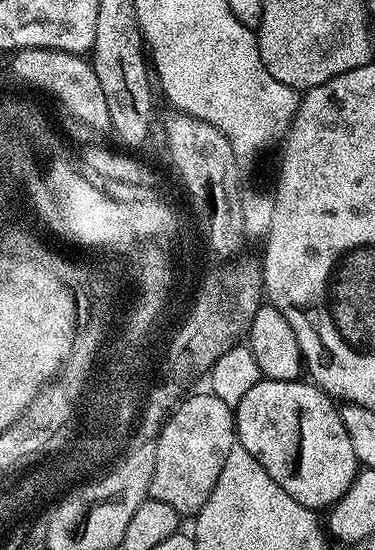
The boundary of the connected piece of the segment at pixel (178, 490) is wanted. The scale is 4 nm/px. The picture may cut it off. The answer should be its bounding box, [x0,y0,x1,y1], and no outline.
[149,389,236,517]

